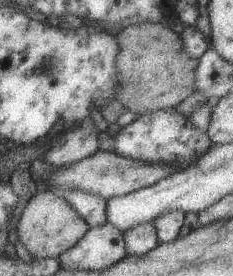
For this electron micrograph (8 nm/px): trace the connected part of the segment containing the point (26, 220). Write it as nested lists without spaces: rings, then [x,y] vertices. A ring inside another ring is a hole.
[[[47,189],[33,195],[25,204],[18,221],[18,241],[35,258],[57,258],[79,240],[89,227],[69,203],[53,190]]]

